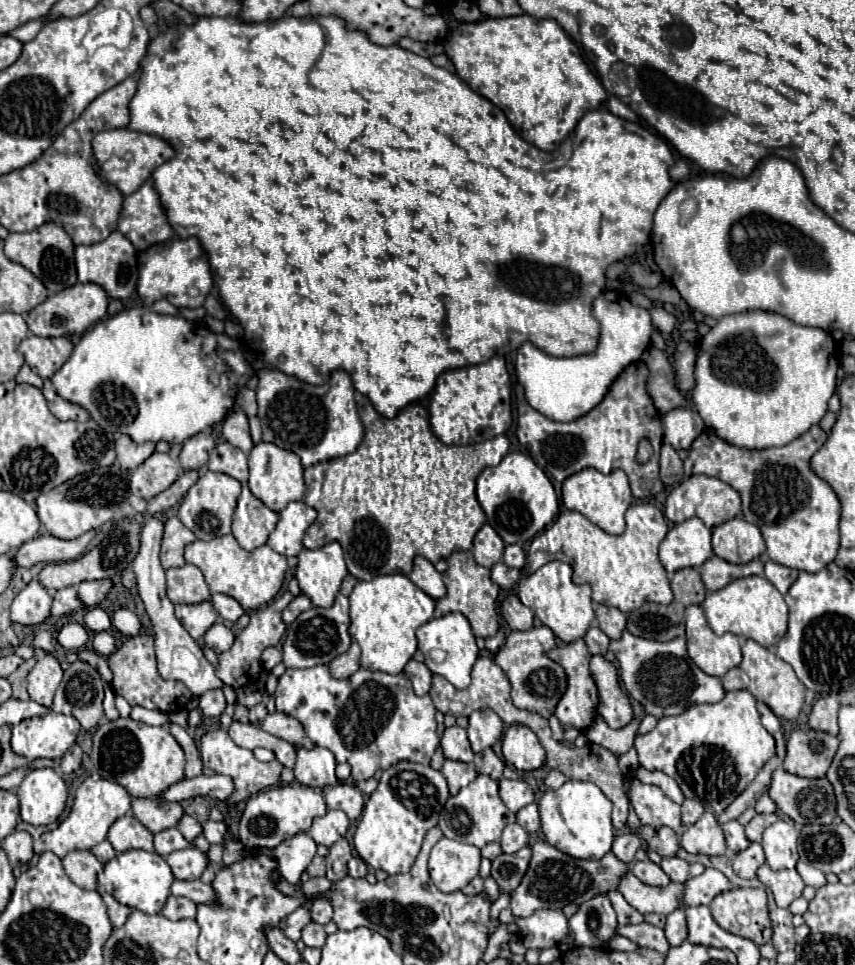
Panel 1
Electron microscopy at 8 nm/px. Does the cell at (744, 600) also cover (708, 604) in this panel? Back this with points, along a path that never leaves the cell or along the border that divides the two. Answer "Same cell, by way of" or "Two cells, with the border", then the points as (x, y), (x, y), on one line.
Same cell, by way of (731, 608)

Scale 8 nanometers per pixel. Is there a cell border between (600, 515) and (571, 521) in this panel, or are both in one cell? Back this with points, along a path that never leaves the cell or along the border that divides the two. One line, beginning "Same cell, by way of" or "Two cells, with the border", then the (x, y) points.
Two cells, with the border (562, 508), (580, 512), (590, 522), (596, 524), (598, 528), (607, 532), (607, 535), (620, 535), (626, 531), (626, 513), (635, 501)

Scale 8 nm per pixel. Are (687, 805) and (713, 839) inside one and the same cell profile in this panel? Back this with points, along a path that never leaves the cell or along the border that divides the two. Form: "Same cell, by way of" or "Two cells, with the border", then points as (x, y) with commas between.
Two cells, with the border (685, 827), (692, 826), (692, 824), (698, 822), (698, 820), (700, 820), (702, 814), (704, 814), (706, 810)

